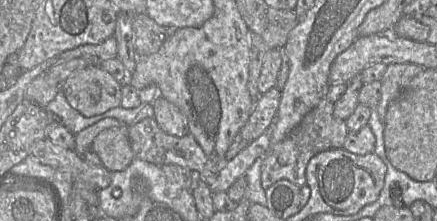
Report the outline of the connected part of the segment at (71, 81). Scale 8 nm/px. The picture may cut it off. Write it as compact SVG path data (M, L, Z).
M99 64L74 71L61 84L67 102L85 117L120 106L122 83Z

